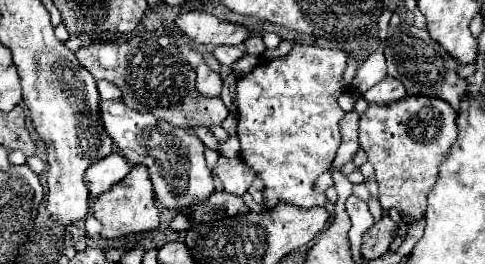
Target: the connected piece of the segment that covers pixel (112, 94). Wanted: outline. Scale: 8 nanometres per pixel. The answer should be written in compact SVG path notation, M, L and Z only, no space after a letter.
M97 80L97 88L99 88L99 96L103 100L119 100L121 98L121 90L107 80Z

